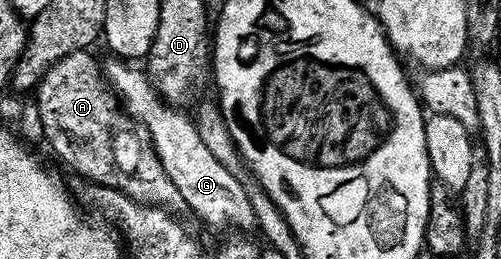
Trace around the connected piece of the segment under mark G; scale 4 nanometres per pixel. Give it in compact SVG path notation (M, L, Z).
M111 58L105 64L105 79L117 93L126 115L136 125L144 124L139 126L145 129L154 144L155 152L161 158L161 166L165 166L165 174L169 174L177 190L181 190L181 198L185 198L187 208L195 211L211 228L254 229L257 223L244 181L239 181L240 177L236 173L225 170L225 166L213 158L209 146L205 146L201 138L196 121L179 112L183 110L168 104L151 83L148 73L138 72L135 68L138 67Z

